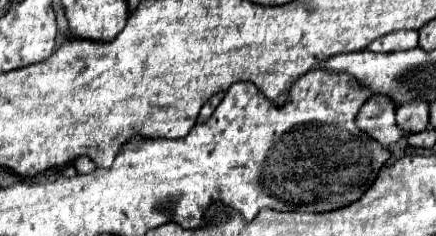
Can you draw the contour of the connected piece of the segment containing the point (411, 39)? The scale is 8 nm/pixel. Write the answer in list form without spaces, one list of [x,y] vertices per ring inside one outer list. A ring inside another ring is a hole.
[[[401,30],[391,32],[385,38],[377,38],[367,50],[371,52],[397,52],[397,50],[411,50],[419,46],[419,32],[415,30]]]

